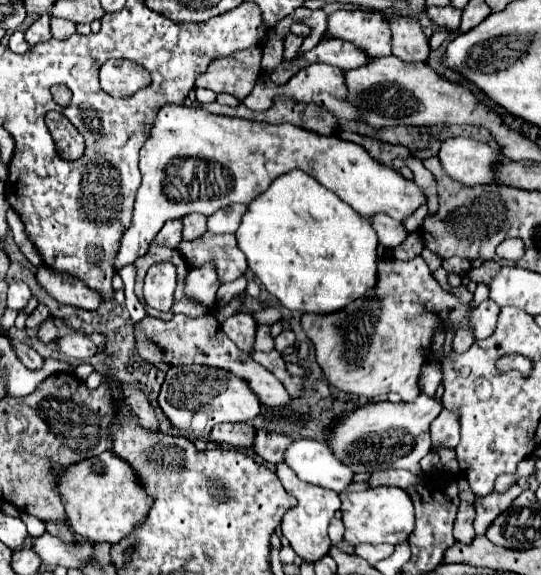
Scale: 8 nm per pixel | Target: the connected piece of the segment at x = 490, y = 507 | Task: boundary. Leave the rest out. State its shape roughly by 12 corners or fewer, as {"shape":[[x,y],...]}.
{"shape":[[521,487],[491,493],[477,503],[475,533],[485,535],[489,525],[507,511]]}

